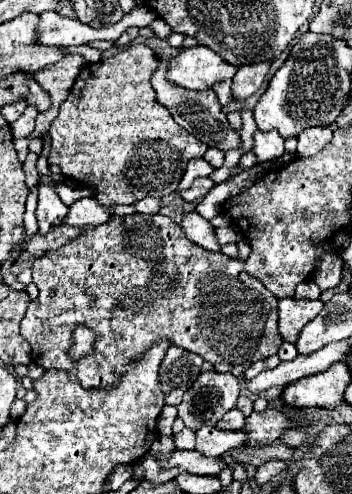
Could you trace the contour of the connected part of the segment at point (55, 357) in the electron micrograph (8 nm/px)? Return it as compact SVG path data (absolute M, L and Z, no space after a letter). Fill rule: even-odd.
M162 214L112 216L110 222L88 228L66 246L36 258L32 278L40 294L28 304L20 326L22 336L32 346L32 362L44 370L66 370L70 376L78 378L84 388L114 384L122 376L124 366L138 358L160 336L166 336L170 344L200 354L214 364L216 372L228 372L238 378L250 364L276 354L282 344L282 336L278 334L278 298L266 290L260 280L244 272L240 258L208 252L192 244L182 228ZM76 326L86 326L96 334L90 354L78 360L70 356Z

